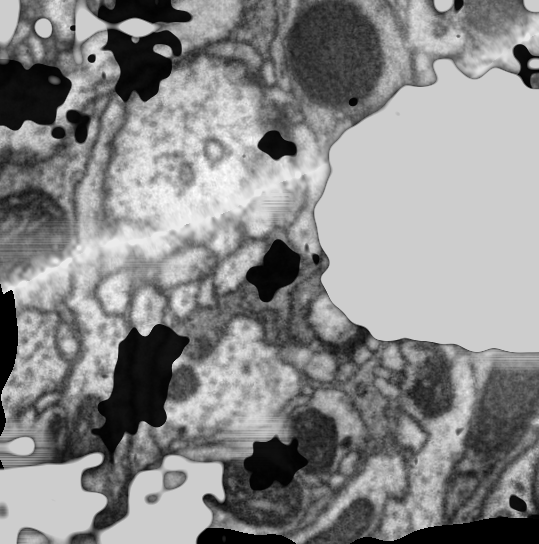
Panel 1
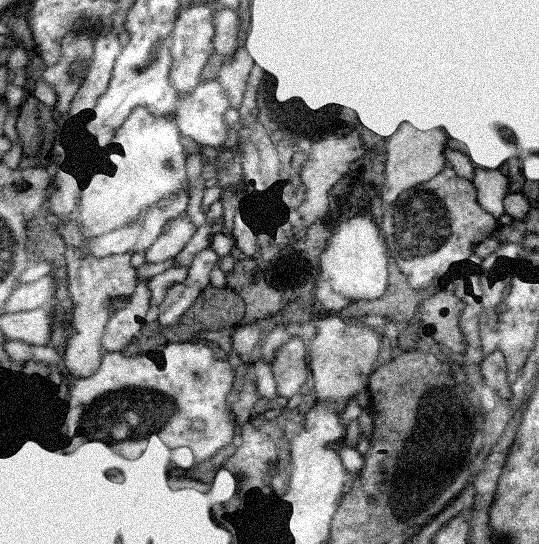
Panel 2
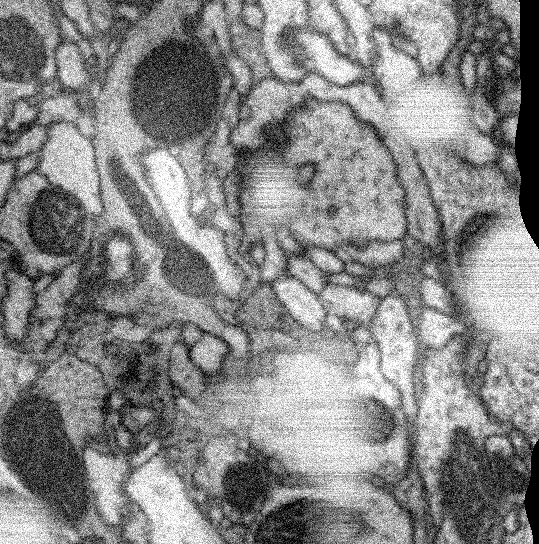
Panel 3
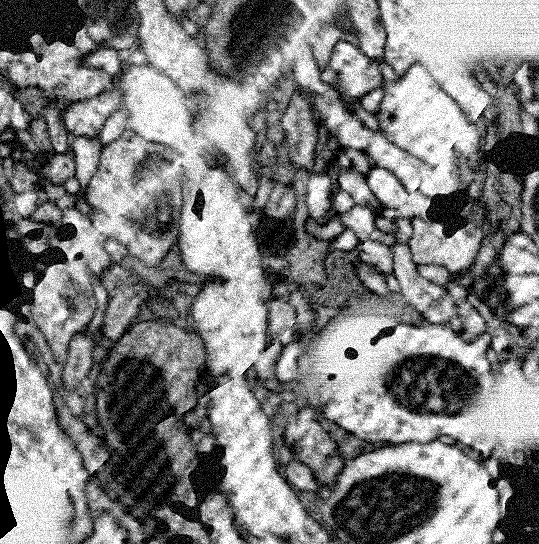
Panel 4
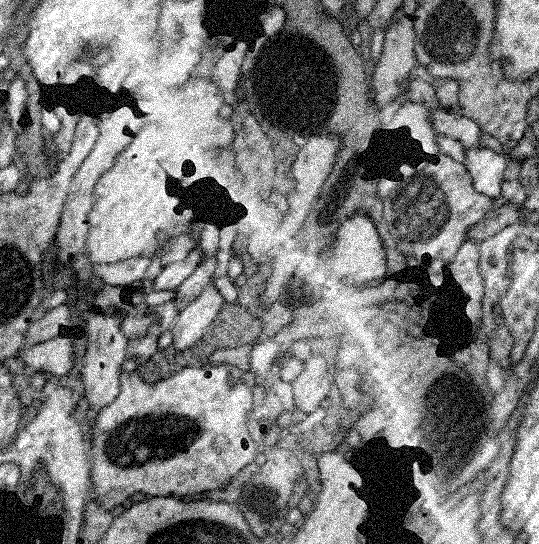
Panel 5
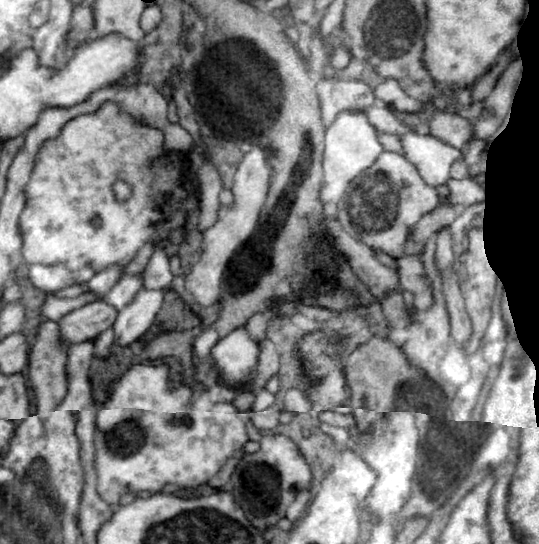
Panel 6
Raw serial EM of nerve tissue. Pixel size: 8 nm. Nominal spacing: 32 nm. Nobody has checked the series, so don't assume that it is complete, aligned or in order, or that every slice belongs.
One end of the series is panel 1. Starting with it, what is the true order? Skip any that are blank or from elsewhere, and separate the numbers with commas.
1, 6, 3, 5, 2, 4

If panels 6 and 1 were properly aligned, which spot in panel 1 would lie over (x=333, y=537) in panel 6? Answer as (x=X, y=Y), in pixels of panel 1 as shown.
(x=382, y=494)

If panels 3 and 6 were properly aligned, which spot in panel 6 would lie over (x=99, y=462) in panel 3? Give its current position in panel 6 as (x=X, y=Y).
(x=400, y=446)

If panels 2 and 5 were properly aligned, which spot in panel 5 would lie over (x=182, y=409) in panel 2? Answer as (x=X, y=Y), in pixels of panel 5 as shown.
(x=205, y=430)

